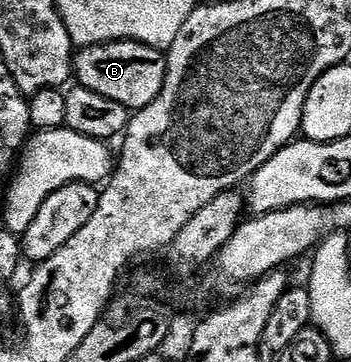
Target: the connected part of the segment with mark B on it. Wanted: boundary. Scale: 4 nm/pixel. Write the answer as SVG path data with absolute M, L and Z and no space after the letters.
M112 41L106 45L84 46L74 56L73 71L80 88L115 99L115 103L123 103L125 109L136 111L155 103L163 91L167 63L165 53L155 47L138 41Z

